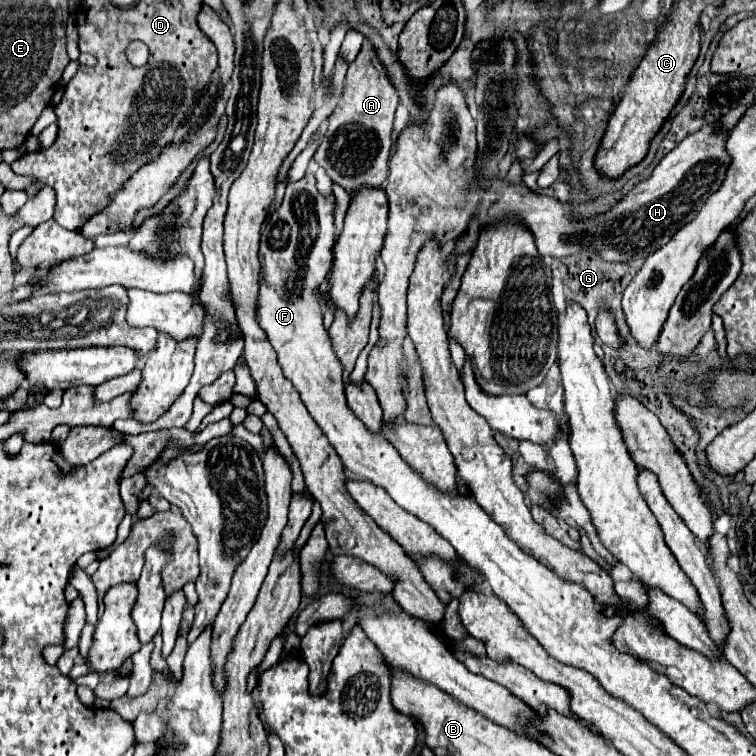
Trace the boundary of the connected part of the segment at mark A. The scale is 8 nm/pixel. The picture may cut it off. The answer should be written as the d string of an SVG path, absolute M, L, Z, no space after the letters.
M364 42L358 58L348 68L342 100L328 118L328 130L314 154L316 164L322 166L332 182L340 184L350 196L354 196L360 186L380 188L388 178L388 158L392 146L390 134L396 106L398 94L370 42Z

